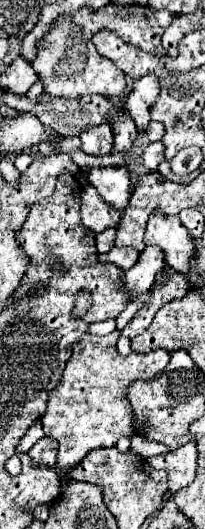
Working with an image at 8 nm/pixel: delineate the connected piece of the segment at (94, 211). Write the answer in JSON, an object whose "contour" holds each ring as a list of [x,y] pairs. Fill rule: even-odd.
{"contour":[[[87,185],[82,191],[80,215],[82,225],[94,233],[116,227],[120,221],[120,213],[108,205],[92,185]]]}

